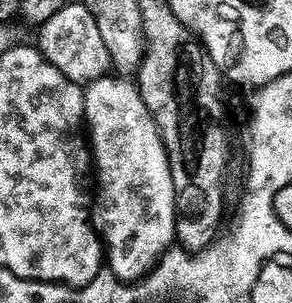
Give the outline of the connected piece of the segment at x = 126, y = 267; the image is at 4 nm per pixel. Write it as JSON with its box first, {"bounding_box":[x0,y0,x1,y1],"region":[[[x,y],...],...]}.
{"bounding_box":[82,75,176,283],"region":[[[105,75],[86,85],[82,121],[90,138],[90,157],[94,162],[92,225],[101,239],[107,268],[120,281],[135,283],[156,268],[157,262],[176,241],[176,196],[166,147],[146,103],[142,103],[135,80],[124,75]]]}

